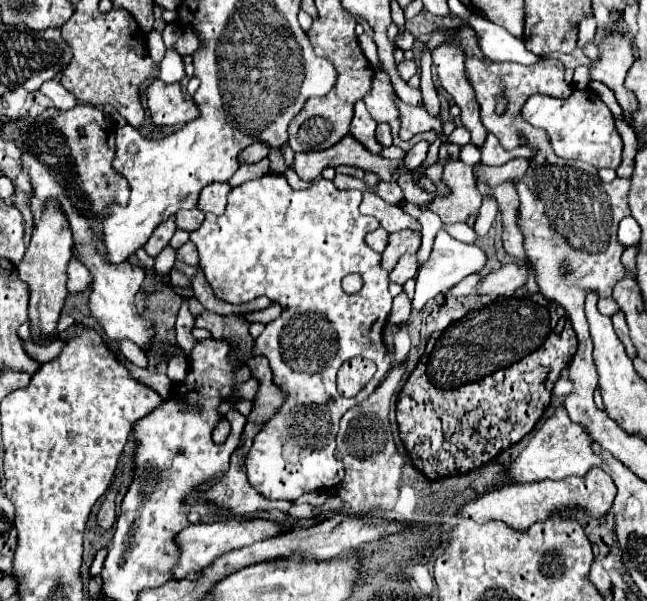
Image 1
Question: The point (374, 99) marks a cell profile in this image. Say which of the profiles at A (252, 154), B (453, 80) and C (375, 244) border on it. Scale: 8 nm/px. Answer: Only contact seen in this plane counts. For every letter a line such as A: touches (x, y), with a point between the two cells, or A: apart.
A: apart
B: apart
C: apart

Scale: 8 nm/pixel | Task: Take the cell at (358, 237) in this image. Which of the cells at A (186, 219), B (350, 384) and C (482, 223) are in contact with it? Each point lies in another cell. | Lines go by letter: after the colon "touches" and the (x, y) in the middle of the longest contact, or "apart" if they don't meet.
A: touches (200, 224)
B: touches (364, 386)
C: apart

